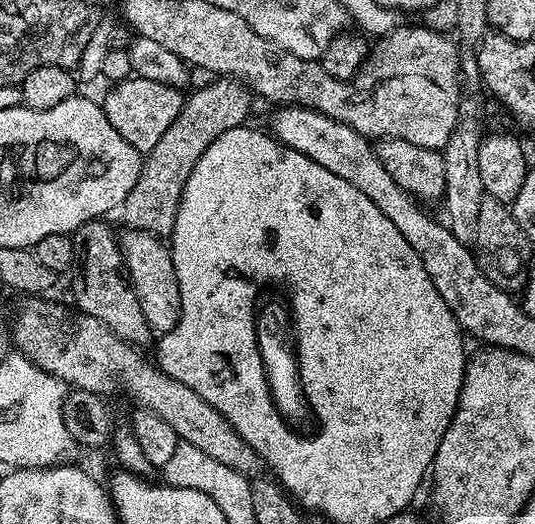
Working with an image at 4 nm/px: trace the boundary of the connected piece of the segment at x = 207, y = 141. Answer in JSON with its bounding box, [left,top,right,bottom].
[123,76,249,236]

